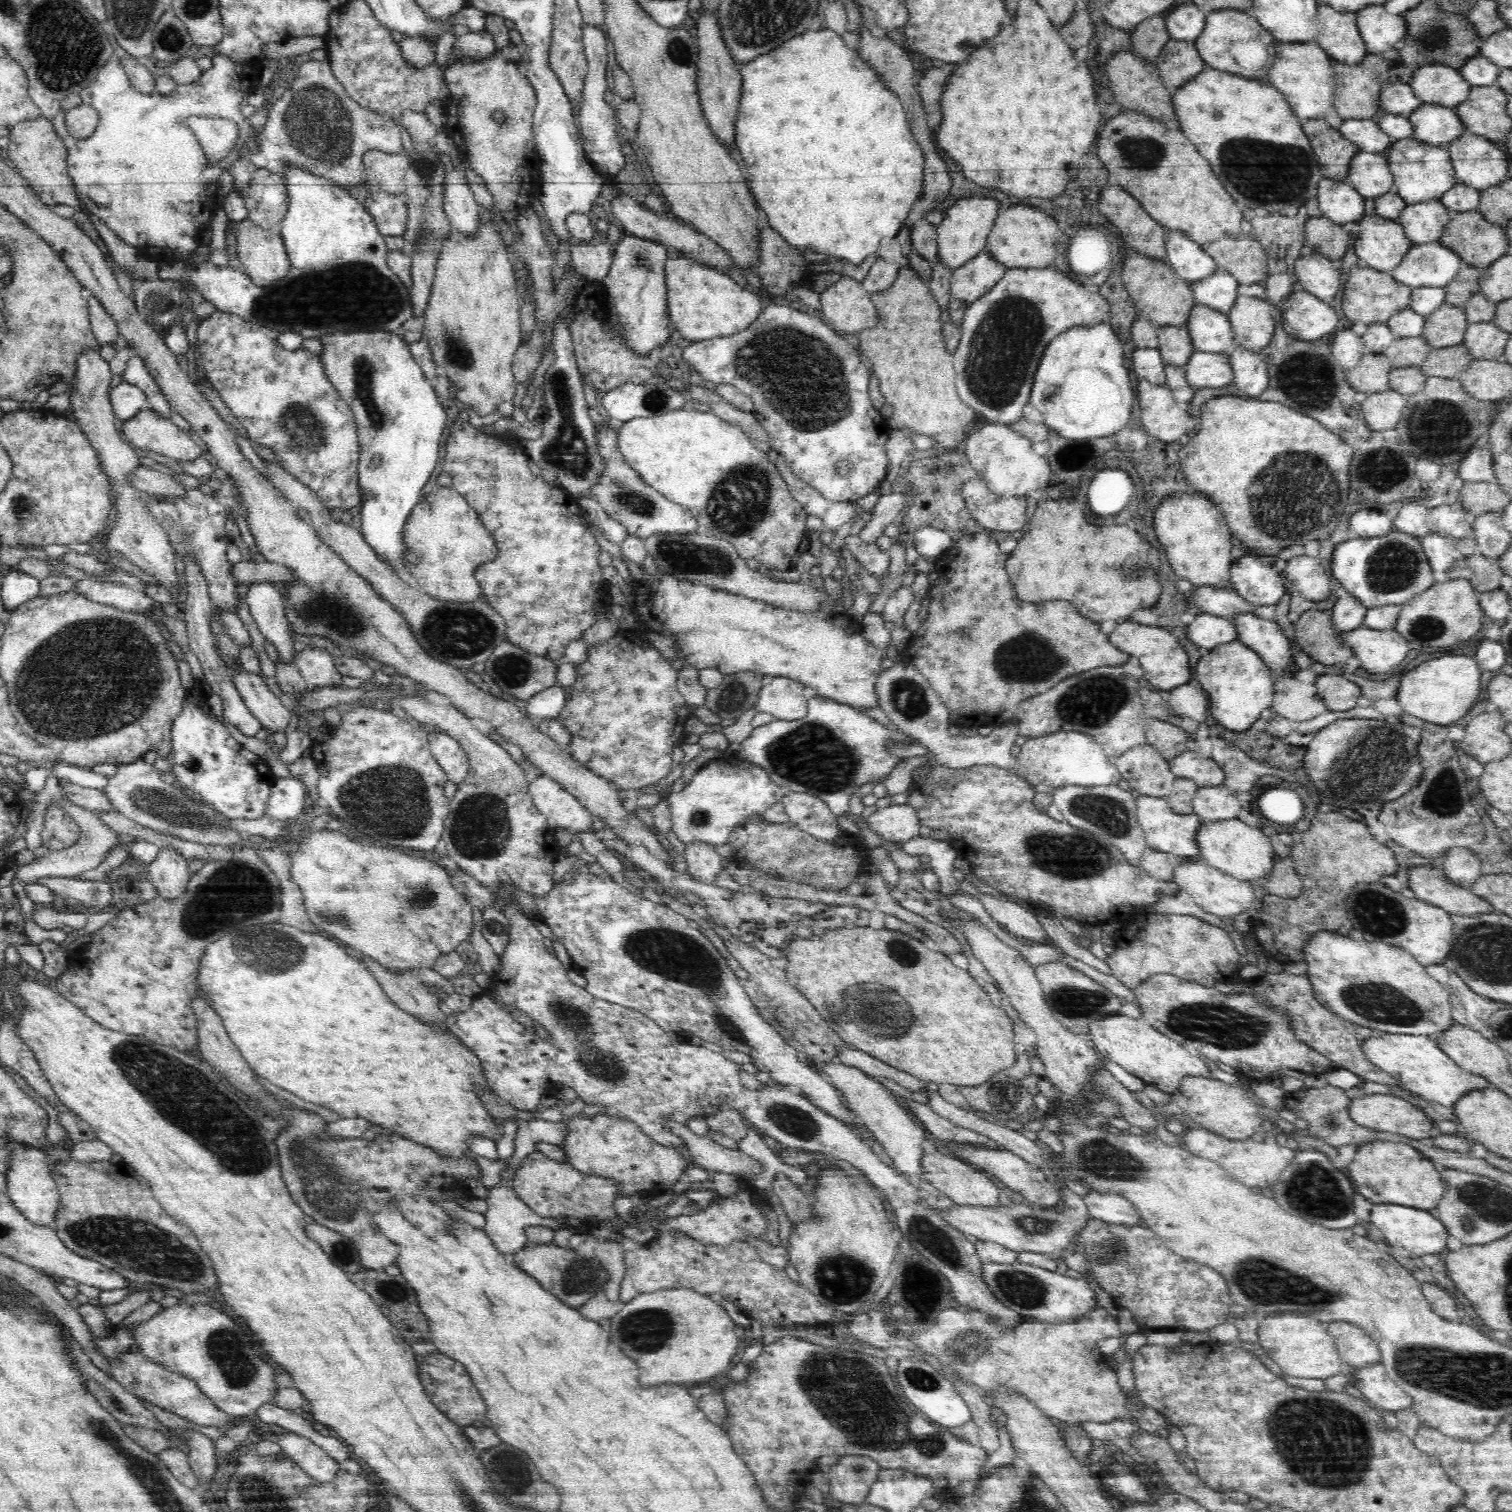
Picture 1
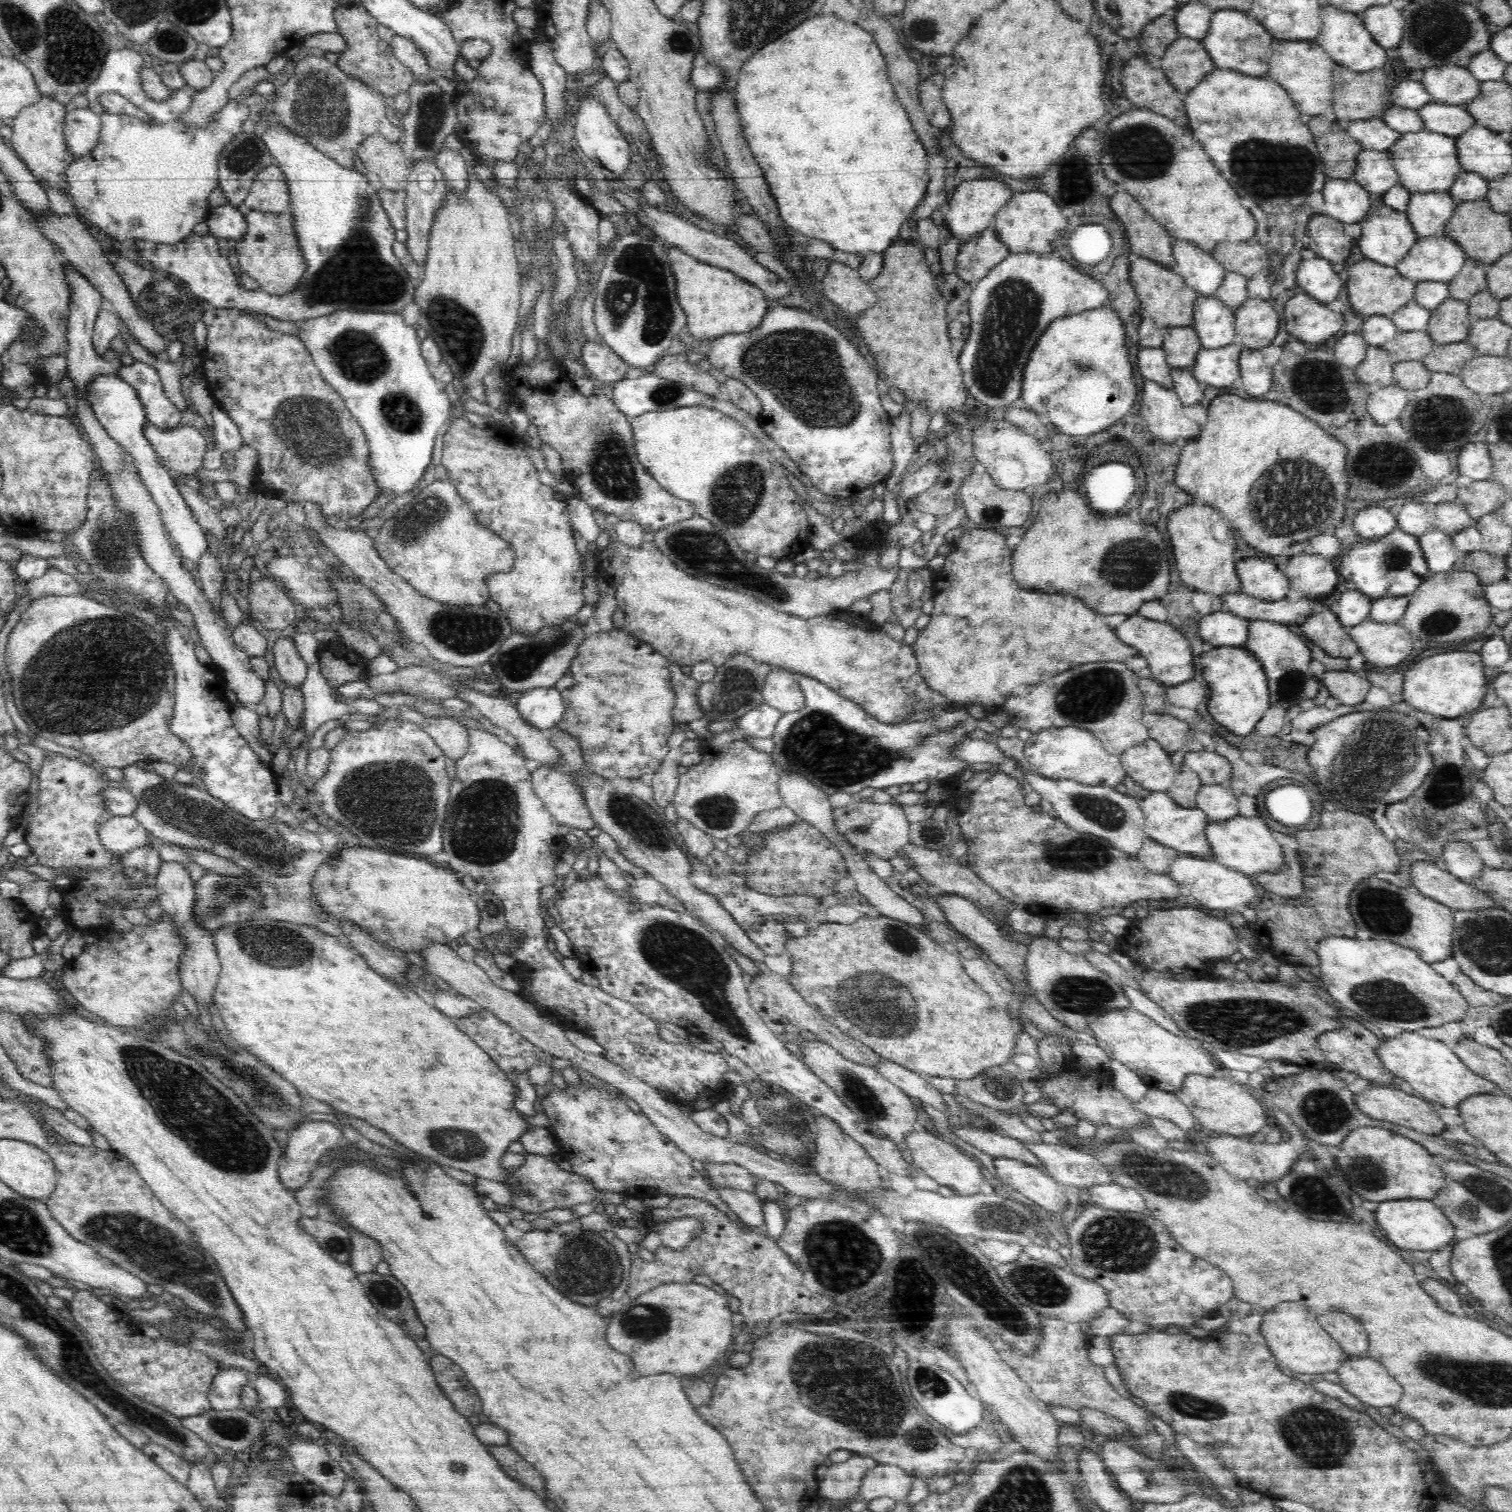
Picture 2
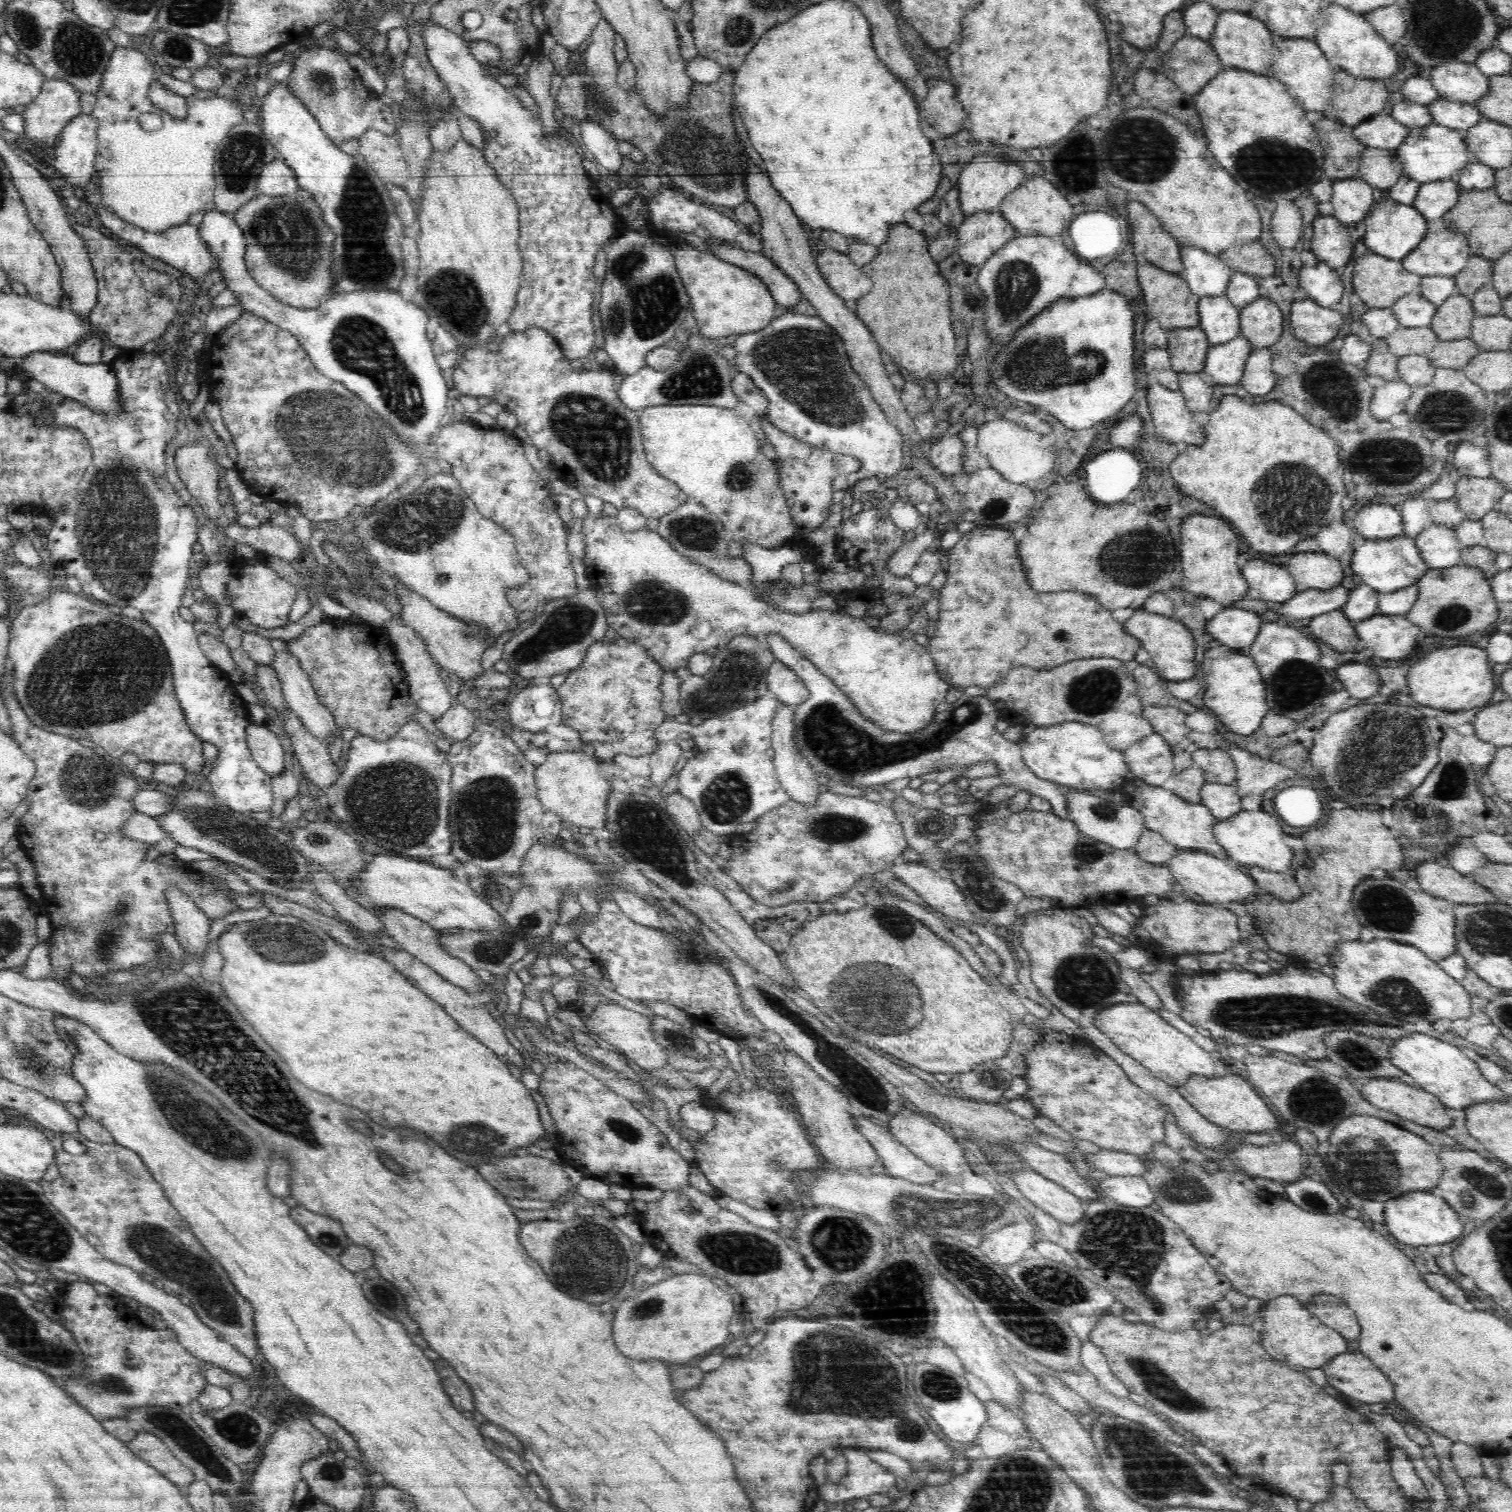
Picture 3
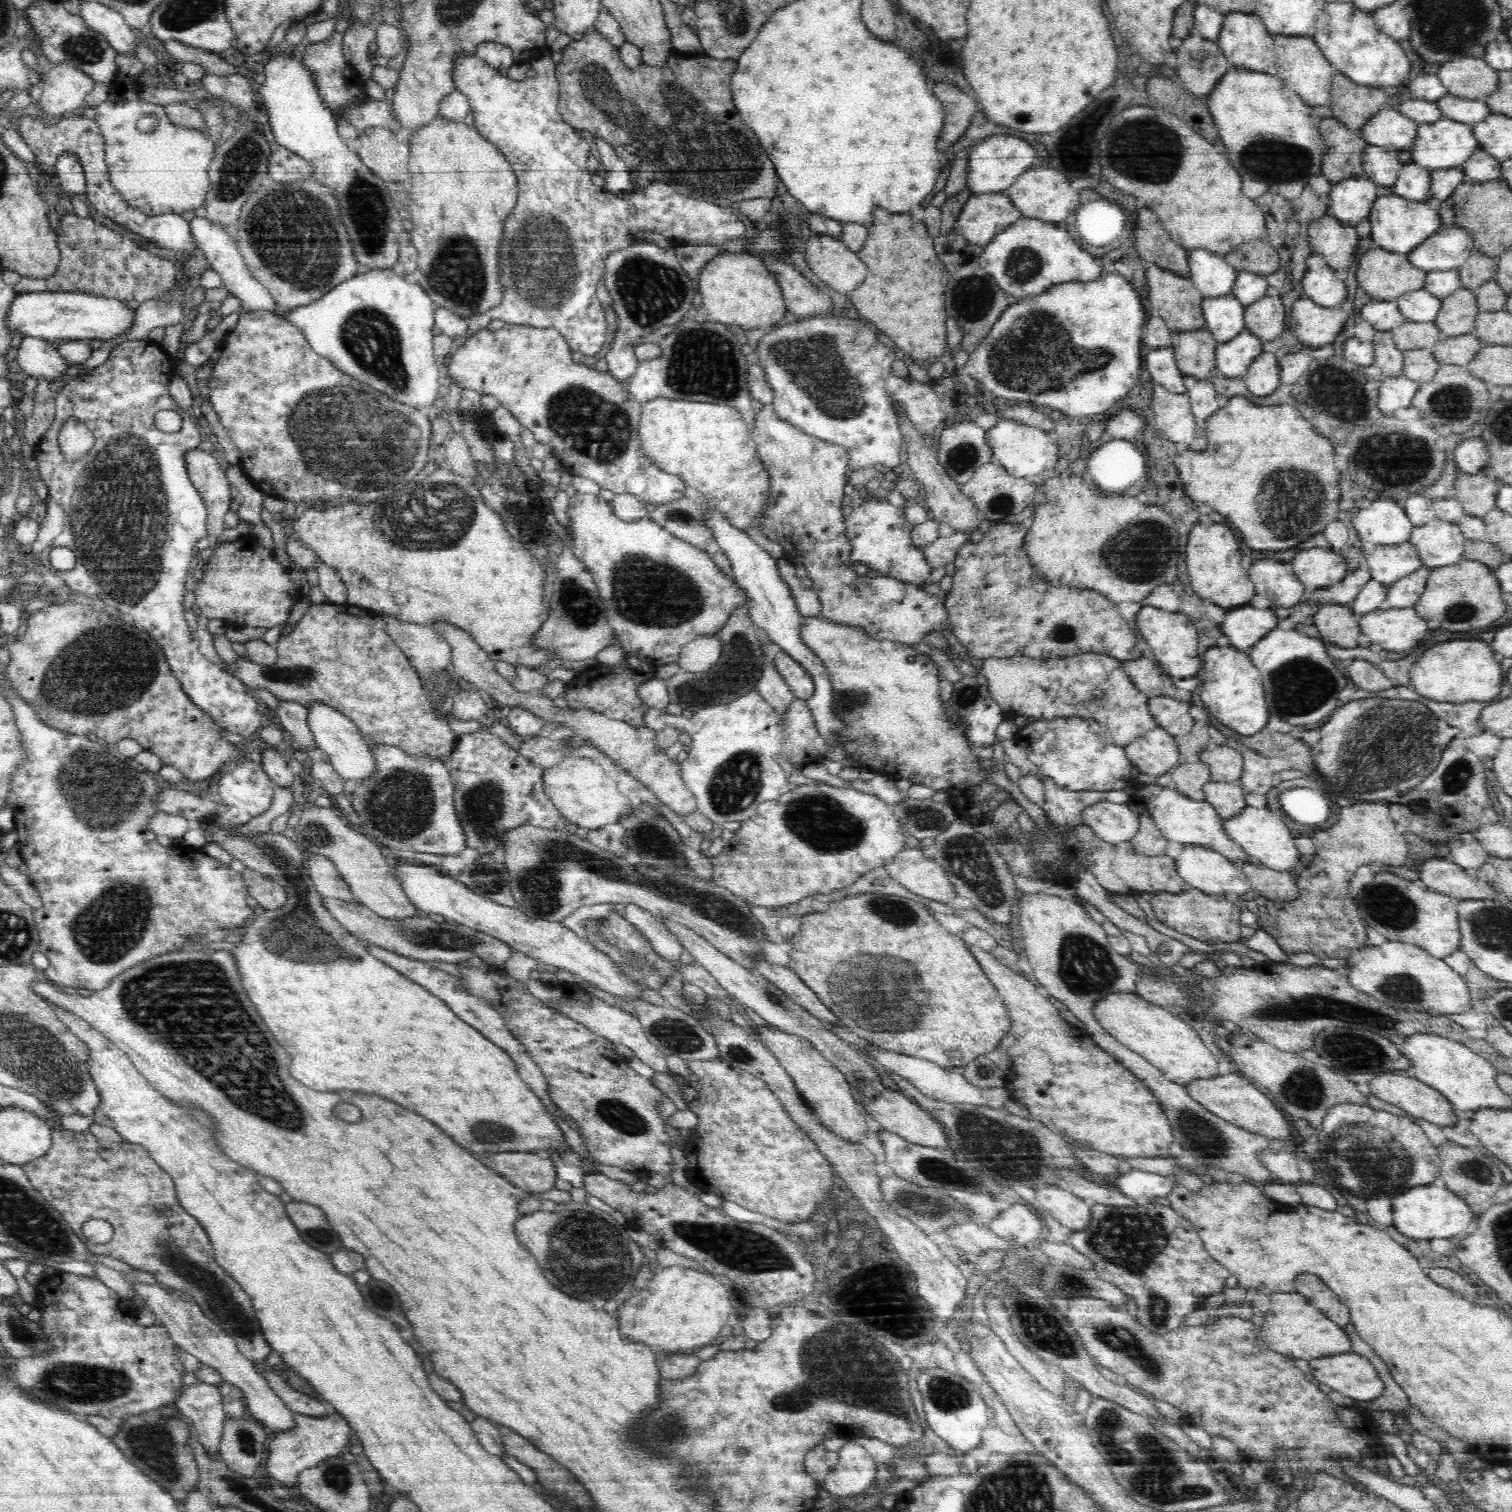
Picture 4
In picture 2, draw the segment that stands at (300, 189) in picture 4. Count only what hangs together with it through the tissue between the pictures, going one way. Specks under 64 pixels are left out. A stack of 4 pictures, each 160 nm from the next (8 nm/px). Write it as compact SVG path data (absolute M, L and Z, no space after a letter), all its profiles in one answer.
M290 209L278 214L246 210L244 219L248 223L247 231L234 247L240 269L258 282L260 290L274 295L286 294L299 283L306 268Z

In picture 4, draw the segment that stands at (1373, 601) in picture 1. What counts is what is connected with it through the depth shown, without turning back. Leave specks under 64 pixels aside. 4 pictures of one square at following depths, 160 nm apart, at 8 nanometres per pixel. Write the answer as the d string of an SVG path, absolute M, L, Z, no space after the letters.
M1410 541L1376 545L1374 550L1366 554L1366 562L1371 579L1388 587L1423 566L1416 547Z

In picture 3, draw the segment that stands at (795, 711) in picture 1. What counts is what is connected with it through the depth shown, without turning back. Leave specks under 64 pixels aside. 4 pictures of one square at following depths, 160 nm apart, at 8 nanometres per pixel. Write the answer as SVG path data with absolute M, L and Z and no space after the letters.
M779 659L770 665L767 683L770 699L783 704L802 704L809 697L809 690L803 680Z

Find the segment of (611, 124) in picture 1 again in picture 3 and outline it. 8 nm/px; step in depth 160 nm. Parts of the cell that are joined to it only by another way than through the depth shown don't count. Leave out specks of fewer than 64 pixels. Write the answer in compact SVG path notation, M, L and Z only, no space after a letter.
M582 121L579 127L582 142L596 162L616 174L622 168L623 158L618 151L618 139L596 121Z

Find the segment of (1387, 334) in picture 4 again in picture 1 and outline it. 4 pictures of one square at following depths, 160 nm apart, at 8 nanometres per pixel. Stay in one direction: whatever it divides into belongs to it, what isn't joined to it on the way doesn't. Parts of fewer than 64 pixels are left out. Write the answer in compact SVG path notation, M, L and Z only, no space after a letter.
M1367 353L1363 356L1362 360L1349 369L1349 374L1346 376L1346 381L1350 387L1355 388L1358 392L1366 392L1367 395L1376 392L1388 390L1390 387L1390 372L1392 366L1389 360L1383 353Z

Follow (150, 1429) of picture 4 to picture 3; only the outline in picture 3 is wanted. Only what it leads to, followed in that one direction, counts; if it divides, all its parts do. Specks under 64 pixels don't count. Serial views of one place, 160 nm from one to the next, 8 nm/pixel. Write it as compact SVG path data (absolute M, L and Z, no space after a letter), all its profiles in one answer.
M143 1430L137 1432L136 1438L130 1440L128 1446L138 1458L146 1460L150 1466L158 1469L158 1472L179 1487L185 1489L195 1481L195 1474L186 1468L153 1434L143 1432Z

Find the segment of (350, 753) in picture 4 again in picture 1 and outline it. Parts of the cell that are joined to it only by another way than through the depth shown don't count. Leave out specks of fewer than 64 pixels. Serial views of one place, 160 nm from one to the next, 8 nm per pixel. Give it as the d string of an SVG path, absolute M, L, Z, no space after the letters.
M272 582L251 583L245 599L260 632L276 647L279 662L293 664L296 651L281 593L276 591Z

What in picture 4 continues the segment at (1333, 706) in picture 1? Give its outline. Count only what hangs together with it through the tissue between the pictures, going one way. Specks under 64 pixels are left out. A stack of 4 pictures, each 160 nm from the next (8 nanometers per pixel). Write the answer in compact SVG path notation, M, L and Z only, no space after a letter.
M1354 660L1345 668L1345 675L1355 688L1376 692L1392 688L1394 680L1387 678L1382 670L1366 660Z

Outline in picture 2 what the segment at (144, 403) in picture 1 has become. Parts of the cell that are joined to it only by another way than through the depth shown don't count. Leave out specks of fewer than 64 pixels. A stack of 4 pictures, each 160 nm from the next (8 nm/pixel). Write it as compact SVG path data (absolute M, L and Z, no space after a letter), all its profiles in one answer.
M103 375L96 378L89 387L86 397L94 409L94 415L100 424L108 431L108 434L116 441L130 458L140 480L154 499L161 512L162 522L165 524L166 531L170 540L176 542L180 549L181 556L188 558L192 562L199 564L202 554L208 549L205 539L205 530L198 523L187 502L182 498L176 487L176 482L170 477L170 470L160 466L157 462L157 453L152 444L143 433L143 424L146 422L146 409L142 401L138 398L138 392L122 379L112 375Z

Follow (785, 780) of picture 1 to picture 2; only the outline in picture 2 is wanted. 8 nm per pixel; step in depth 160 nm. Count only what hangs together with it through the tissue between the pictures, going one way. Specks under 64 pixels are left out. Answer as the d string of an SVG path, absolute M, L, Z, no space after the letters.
M800 674L799 677L799 685L805 696L804 708L783 713L780 717L771 736L774 747L770 755L779 772L803 776L828 797L837 792L852 795L868 786L886 789L888 786L914 784L929 778L938 782L966 769L978 773L1002 771L1022 781L1023 786L1024 767L1020 767L1012 756L1006 756L1006 762L1000 764L967 764L953 756L957 742L973 738L971 732L976 728L992 736L999 731L986 719L974 719L966 707L943 711L940 718L935 720L886 724L823 682L811 676Z

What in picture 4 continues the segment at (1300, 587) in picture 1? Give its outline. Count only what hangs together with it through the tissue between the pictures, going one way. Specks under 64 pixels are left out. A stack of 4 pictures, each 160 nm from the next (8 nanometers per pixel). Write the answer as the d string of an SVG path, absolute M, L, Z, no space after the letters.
M1324 548L1302 550L1289 560L1293 572L1305 588L1319 589L1340 582L1349 572L1346 559L1339 553Z

